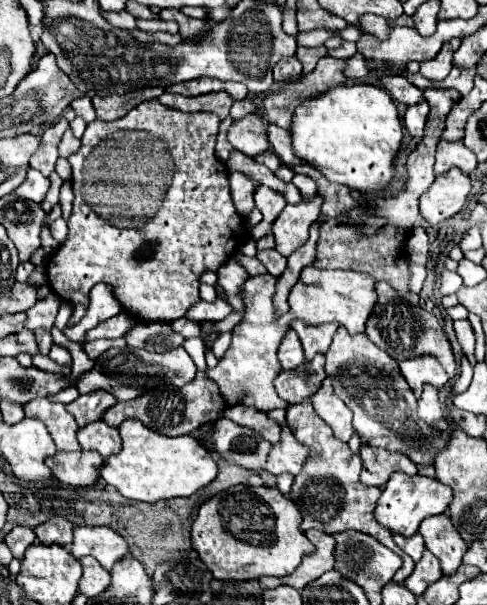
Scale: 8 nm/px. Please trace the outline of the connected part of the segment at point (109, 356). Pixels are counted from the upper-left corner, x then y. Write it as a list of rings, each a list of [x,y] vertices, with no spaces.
[[[110,348],[96,360],[96,366],[92,372],[86,372],[78,378],[76,386],[78,386],[80,394],[106,390],[106,392],[114,394],[118,402],[124,402],[124,400],[134,400],[140,394],[154,390],[158,386],[182,388],[184,384],[194,380],[196,372],[198,372],[198,368],[184,348],[174,348],[174,350],[166,352],[166,356],[152,354],[146,350],[136,350],[136,348],[124,348],[122,352],[116,348]]]

